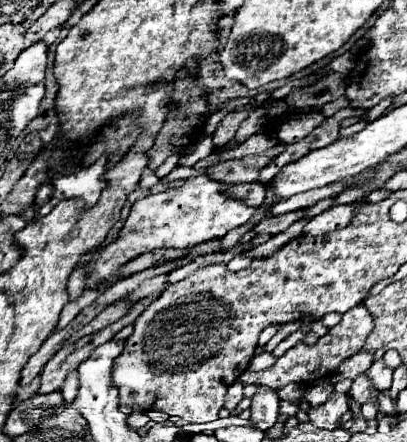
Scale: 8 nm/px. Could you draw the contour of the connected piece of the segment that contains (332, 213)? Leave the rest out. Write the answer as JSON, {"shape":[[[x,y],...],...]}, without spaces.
{"shape":[[[334,205],[332,209],[312,217],[306,225],[304,225],[304,235],[324,235],[336,229],[344,229],[352,217],[354,217],[356,207],[350,205]]]}

